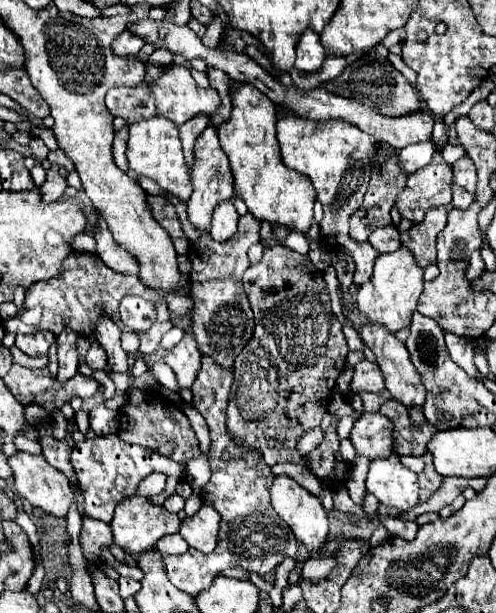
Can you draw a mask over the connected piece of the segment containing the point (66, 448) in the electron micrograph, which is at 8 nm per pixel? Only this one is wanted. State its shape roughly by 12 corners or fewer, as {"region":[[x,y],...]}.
{"region":[[68,425],[68,437],[58,441],[42,437],[40,445],[46,461],[60,469],[70,481],[76,479],[70,453],[72,435],[78,427]]}

